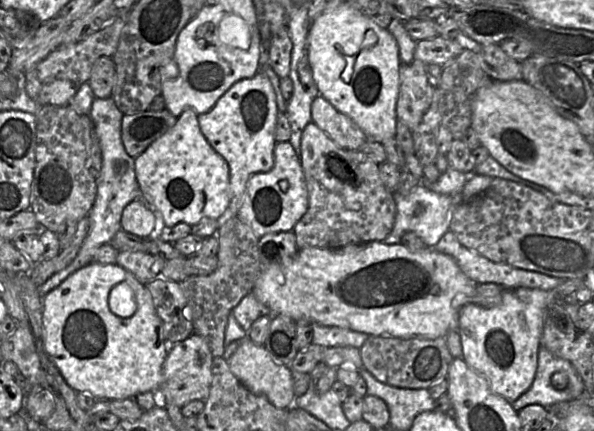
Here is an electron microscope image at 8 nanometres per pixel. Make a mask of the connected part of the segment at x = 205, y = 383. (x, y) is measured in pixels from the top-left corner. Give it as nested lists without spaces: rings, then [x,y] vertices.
[[[192,334],[181,342],[170,344],[163,363],[163,381],[157,391],[159,399],[180,408],[192,400],[205,401],[212,383],[213,358],[206,339],[197,334]]]

